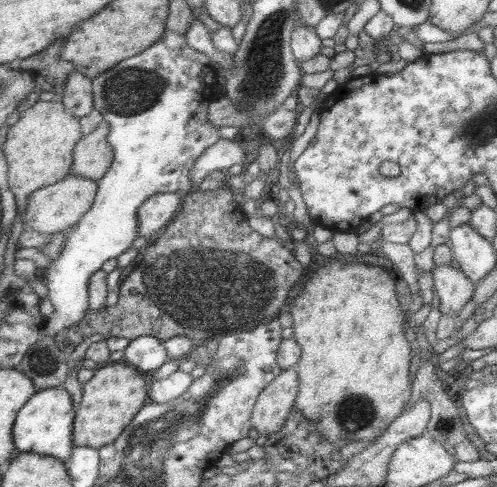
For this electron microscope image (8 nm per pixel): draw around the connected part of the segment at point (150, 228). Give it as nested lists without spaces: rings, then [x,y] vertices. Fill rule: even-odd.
[[[161,193],[150,196],[138,208],[140,228],[138,228],[137,234],[140,237],[154,239],[174,219],[183,198],[182,193]]]

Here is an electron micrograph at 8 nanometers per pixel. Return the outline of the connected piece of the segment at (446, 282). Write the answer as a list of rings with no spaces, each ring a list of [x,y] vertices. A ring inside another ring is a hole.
[[[450,265],[434,267],[433,283],[440,298],[441,315],[460,315],[466,303],[473,298],[475,283],[460,269]]]

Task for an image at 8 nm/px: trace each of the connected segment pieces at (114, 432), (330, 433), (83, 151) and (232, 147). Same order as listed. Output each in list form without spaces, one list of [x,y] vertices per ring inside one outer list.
[[[125,361],[114,362],[96,370],[94,376],[83,384],[83,399],[73,422],[75,446],[99,449],[112,444],[148,402],[149,387],[149,376]]]
[[[328,258],[328,262],[324,266],[320,265],[316,272],[312,274],[301,294],[295,297],[294,305],[286,308],[294,319],[294,338],[301,348],[301,357],[295,368],[299,378],[299,393],[295,405],[304,413],[305,417],[311,420],[321,437],[338,448],[356,440],[371,441],[384,434],[388,425],[402,414],[403,408],[410,400],[412,385],[410,384],[410,377],[408,377],[408,374],[410,374],[408,368],[410,368],[411,347],[410,342],[404,335],[408,315],[400,308],[400,302],[394,289],[394,280],[393,274],[385,266],[360,264],[360,262],[338,262],[334,258]]]
[[[103,120],[94,132],[83,135],[74,147],[70,174],[94,181],[104,177],[114,158],[113,148],[107,139],[109,134],[109,124]]]
[[[220,138],[208,147],[191,166],[190,181],[196,189],[210,173],[227,171],[230,167],[247,164],[245,150],[232,140]]]

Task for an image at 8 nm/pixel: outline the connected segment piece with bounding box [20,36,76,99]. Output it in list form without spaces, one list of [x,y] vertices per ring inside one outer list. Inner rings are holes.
[[[62,36],[58,37],[38,54],[20,62],[22,69],[32,73],[37,88],[54,92],[59,99],[62,97],[69,74],[76,70],[72,62],[62,58],[61,50],[65,45],[65,39]]]

